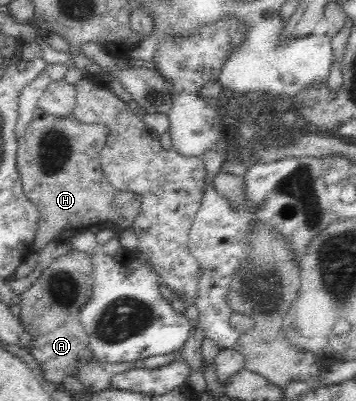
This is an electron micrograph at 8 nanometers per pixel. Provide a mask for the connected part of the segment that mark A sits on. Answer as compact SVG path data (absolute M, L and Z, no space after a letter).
M70 249L66 255L53 260L50 265L44 268L37 280L25 291L18 294L20 312L18 320L22 323L24 332L32 337L32 344L26 348L34 357L43 378L46 382L56 385L63 385L67 376L78 377L78 366L96 361L92 351L89 349L89 336L79 320L79 313L82 306L91 298L93 291L93 279L91 255L84 254L78 250Z

